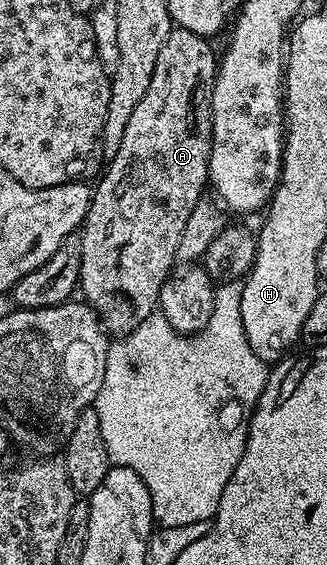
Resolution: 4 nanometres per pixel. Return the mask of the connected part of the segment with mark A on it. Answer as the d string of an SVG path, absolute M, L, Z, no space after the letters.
M173 27L166 42L162 42L162 50L158 50L158 62L154 62L154 78L150 78L150 86L146 89L146 94L142 94L142 102L138 102L134 114L130 114L130 122L126 122L126 134L122 134L122 146L118 146L118 154L114 154L107 161L99 177L100 185L95 185L92 193L92 205L88 208L82 225L82 266L78 288L81 293L84 291L83 299L96 309L100 323L109 333L133 332L138 325L146 322L146 318L150 318L157 311L162 286L170 278L170 273L176 264L176 251L182 242L182 230L190 214L205 195L204 187L209 187L208 163L214 143L214 89L218 71L218 52L208 44L211 44L209 37L199 36L185 28Z

